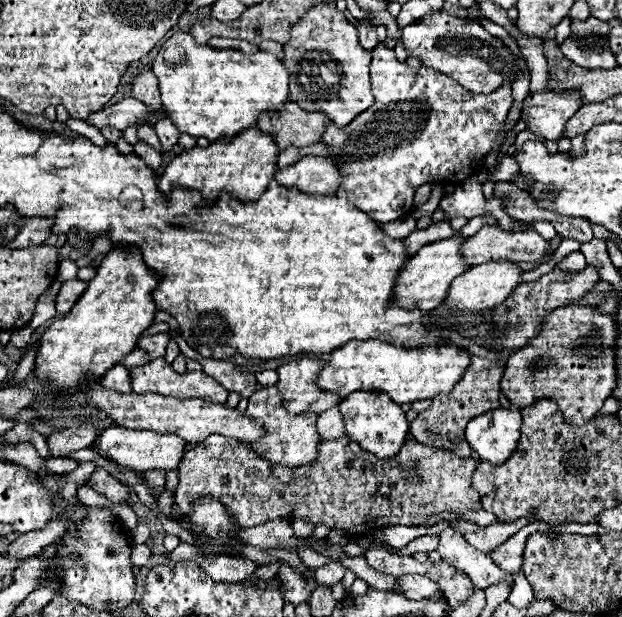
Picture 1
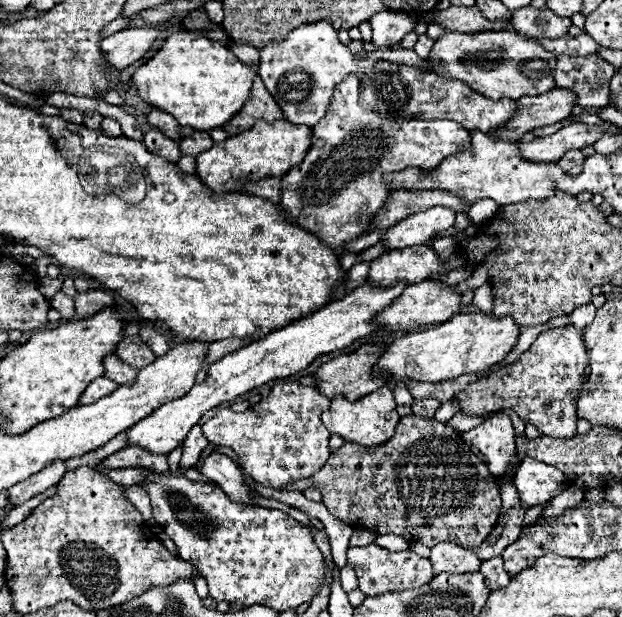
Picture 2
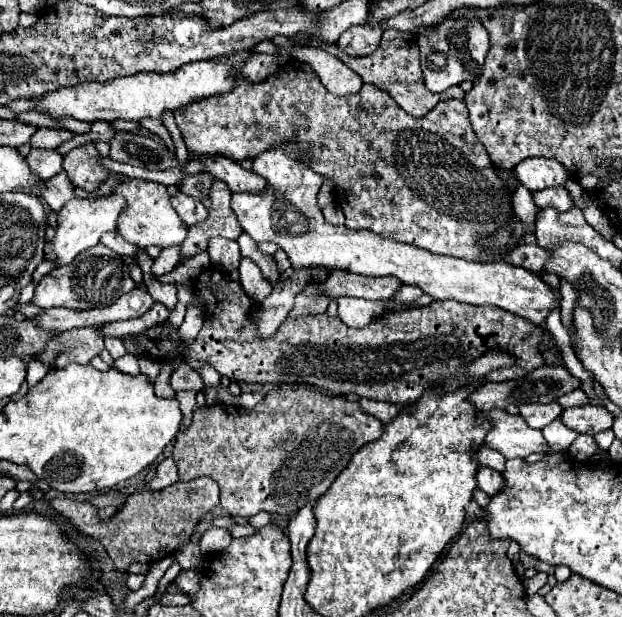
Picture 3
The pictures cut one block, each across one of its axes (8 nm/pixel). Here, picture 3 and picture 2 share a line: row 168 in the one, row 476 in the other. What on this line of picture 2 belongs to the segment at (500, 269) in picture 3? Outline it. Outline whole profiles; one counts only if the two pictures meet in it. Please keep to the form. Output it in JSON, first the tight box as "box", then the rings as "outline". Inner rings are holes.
{"box":[202,382,330,490],"outline":[[[286,382],[286,384],[276,384],[268,398],[250,406],[246,412],[232,412],[230,408],[218,410],[216,416],[210,418],[202,426],[202,430],[212,444],[232,448],[240,460],[240,466],[258,484],[278,490],[278,488],[292,484],[296,480],[304,480],[304,478],[314,476],[326,464],[326,460],[330,456],[330,450],[328,450],[330,432],[322,426],[320,414],[324,410],[328,410],[328,406],[330,406],[330,400],[322,392],[318,392],[314,386],[302,386],[300,382]]]}

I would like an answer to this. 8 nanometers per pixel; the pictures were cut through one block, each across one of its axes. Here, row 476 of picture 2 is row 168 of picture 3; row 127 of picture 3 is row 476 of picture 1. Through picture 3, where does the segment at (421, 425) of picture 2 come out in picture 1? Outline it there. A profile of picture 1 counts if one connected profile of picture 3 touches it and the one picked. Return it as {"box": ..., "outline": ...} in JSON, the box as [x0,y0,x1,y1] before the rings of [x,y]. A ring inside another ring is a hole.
{"box":[174,436,480,536],"outline":[[[208,436],[196,448],[186,452],[184,460],[178,464],[178,488],[174,492],[174,518],[192,512],[192,504],[198,498],[210,496],[224,504],[230,514],[230,520],[240,526],[258,526],[272,520],[304,520],[312,526],[326,524],[328,528],[342,530],[352,536],[362,536],[372,532],[372,528],[388,528],[388,526],[416,526],[436,514],[442,512],[466,512],[480,510],[480,494],[472,488],[472,472],[478,466],[478,458],[464,460],[444,448],[430,448],[416,442],[412,436],[406,438],[402,450],[392,458],[376,458],[374,454],[362,450],[348,436],[336,440],[320,440],[318,456],[308,466],[286,468],[272,464],[266,458],[260,458],[250,446],[228,440],[224,436]]]}

